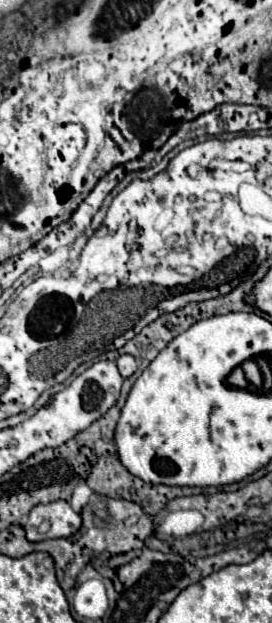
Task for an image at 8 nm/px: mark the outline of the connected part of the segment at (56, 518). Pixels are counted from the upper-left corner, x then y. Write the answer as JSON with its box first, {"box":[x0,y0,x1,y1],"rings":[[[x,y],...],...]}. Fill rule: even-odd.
{"box":[25,501,81,541],"rings":[[[53,501],[47,505],[35,505],[29,513],[29,523],[25,525],[29,541],[45,541],[57,537],[71,537],[81,527],[81,515],[73,511],[67,501]],[[49,521],[51,527],[47,533],[41,533],[41,523]]]}

